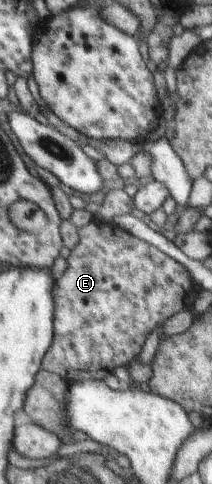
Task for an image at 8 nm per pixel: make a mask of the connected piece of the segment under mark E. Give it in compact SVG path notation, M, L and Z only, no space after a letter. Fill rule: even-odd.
M95 219L91 220L84 227L79 228L79 243L71 250L70 256L67 259L68 266L61 278L57 279L54 284L54 301L56 302L56 313L54 316L55 337L52 347L46 354L43 368L53 371L55 374L60 374L69 384L74 380L109 378L109 374L113 374L115 368L119 368L119 366L126 367L129 361L140 352L141 344L143 344L147 332L155 324L159 324L161 320L166 320L180 310L189 309L196 296L195 283L181 263L178 263L176 259L169 258L169 255L166 255L164 251L160 251L151 243L137 238L136 235L129 234L125 228L126 225L119 226L117 222L112 220L99 222Z

